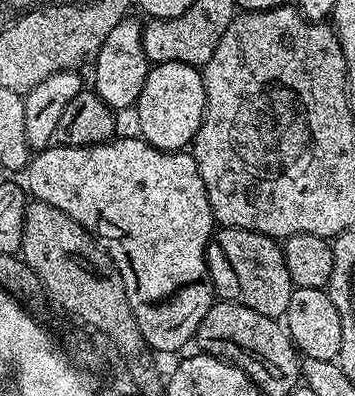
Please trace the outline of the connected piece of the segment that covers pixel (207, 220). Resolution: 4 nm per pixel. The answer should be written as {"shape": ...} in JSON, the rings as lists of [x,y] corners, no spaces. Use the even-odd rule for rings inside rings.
{"shape":[[[115,136],[113,139],[104,141],[100,145],[59,145],[51,144],[49,147],[35,152],[28,162],[25,170],[25,184],[28,186],[28,193],[33,200],[43,201],[60,211],[67,213],[76,223],[80,223],[86,232],[93,235],[95,241],[101,244],[102,250],[113,259],[114,265],[120,271],[124,291],[128,295],[128,303],[132,307],[132,315],[138,324],[138,330],[144,335],[147,346],[151,350],[162,353],[174,353],[187,344],[191,344],[192,338],[198,331],[200,319],[216,300],[216,290],[212,284],[210,270],[206,264],[206,247],[211,244],[212,234],[216,229],[214,212],[208,199],[208,191],[204,187],[204,179],[200,179],[200,171],[193,156],[186,151],[163,151],[153,149],[149,143],[142,140],[141,136],[134,137]]]}

